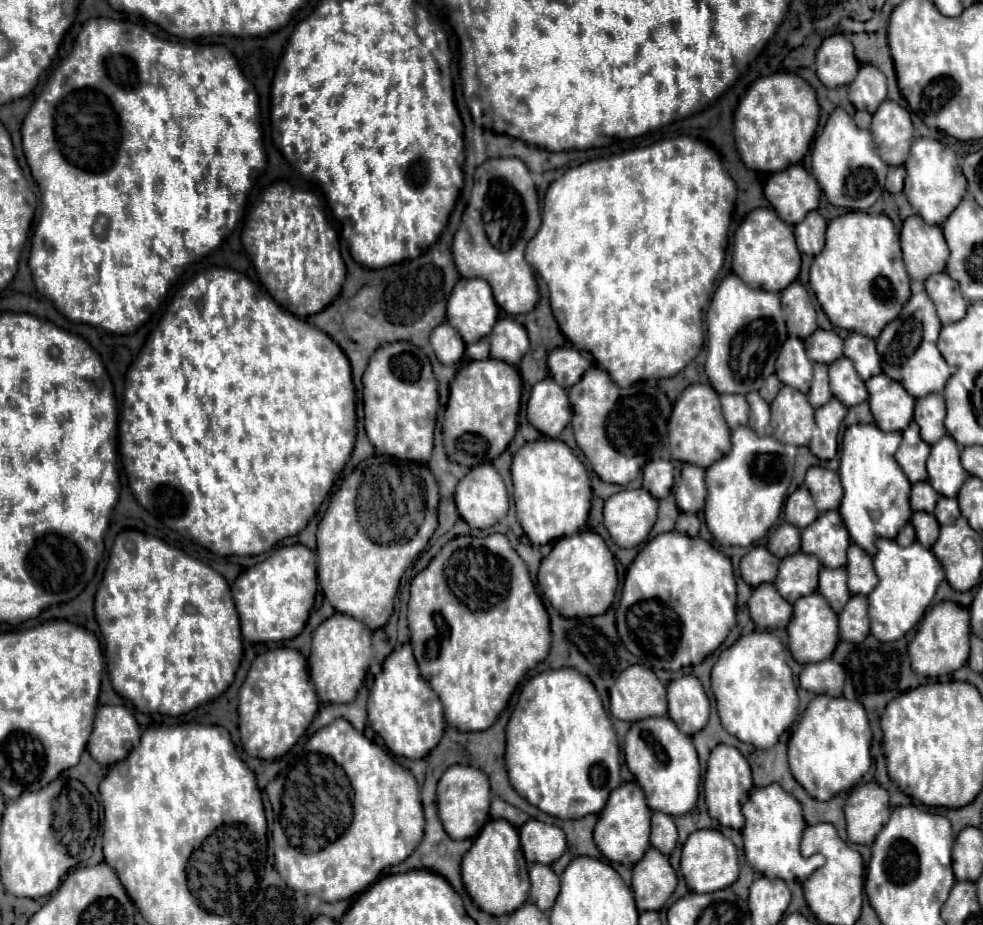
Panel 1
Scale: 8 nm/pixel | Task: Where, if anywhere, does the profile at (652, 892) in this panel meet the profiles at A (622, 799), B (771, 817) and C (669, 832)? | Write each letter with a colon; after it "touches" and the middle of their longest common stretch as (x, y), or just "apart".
A: touches (641, 857)
B: apart
C: touches (659, 850)

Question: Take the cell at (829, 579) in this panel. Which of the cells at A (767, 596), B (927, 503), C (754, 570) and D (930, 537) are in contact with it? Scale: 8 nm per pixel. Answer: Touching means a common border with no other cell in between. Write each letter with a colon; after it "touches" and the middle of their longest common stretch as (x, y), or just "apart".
A: apart
B: apart
C: apart
D: apart

